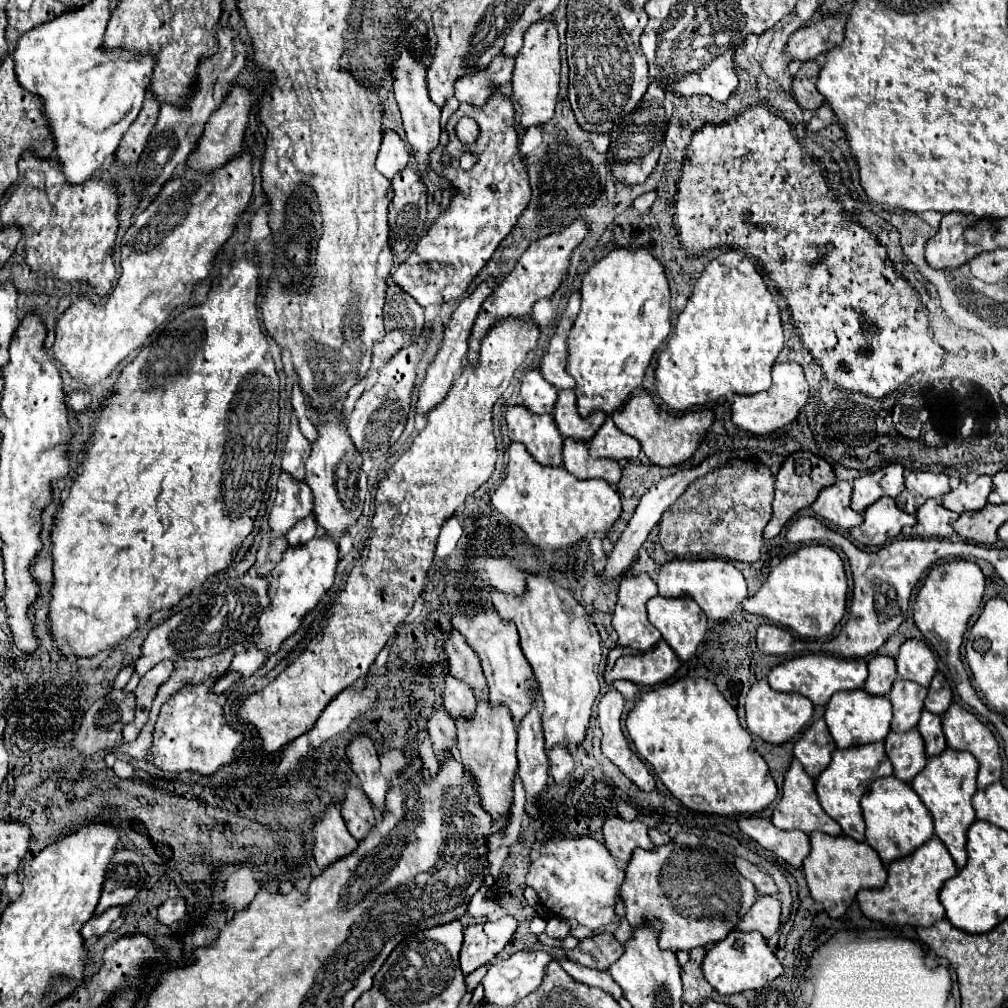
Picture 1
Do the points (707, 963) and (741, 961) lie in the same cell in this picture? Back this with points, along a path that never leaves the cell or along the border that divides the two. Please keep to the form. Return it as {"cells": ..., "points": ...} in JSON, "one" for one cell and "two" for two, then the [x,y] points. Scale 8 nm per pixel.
{"cells":"one","points":[[724,955]]}

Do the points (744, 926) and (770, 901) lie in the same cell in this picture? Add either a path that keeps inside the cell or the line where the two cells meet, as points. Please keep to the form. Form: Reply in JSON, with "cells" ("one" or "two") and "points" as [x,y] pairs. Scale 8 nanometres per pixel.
{"cells":"one","points":[[750,924]]}

